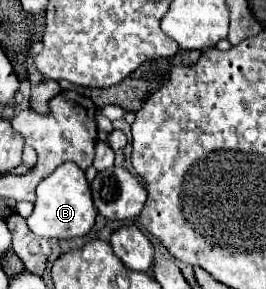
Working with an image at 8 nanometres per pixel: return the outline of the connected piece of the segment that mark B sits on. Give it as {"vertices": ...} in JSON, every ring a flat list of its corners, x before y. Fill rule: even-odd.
{"vertices":[[60,164,50,176,46,176,36,188,34,212,26,220,30,230,42,238,70,240,76,236,86,236,96,220,96,208,92,204,90,186,84,172,76,164]]}

